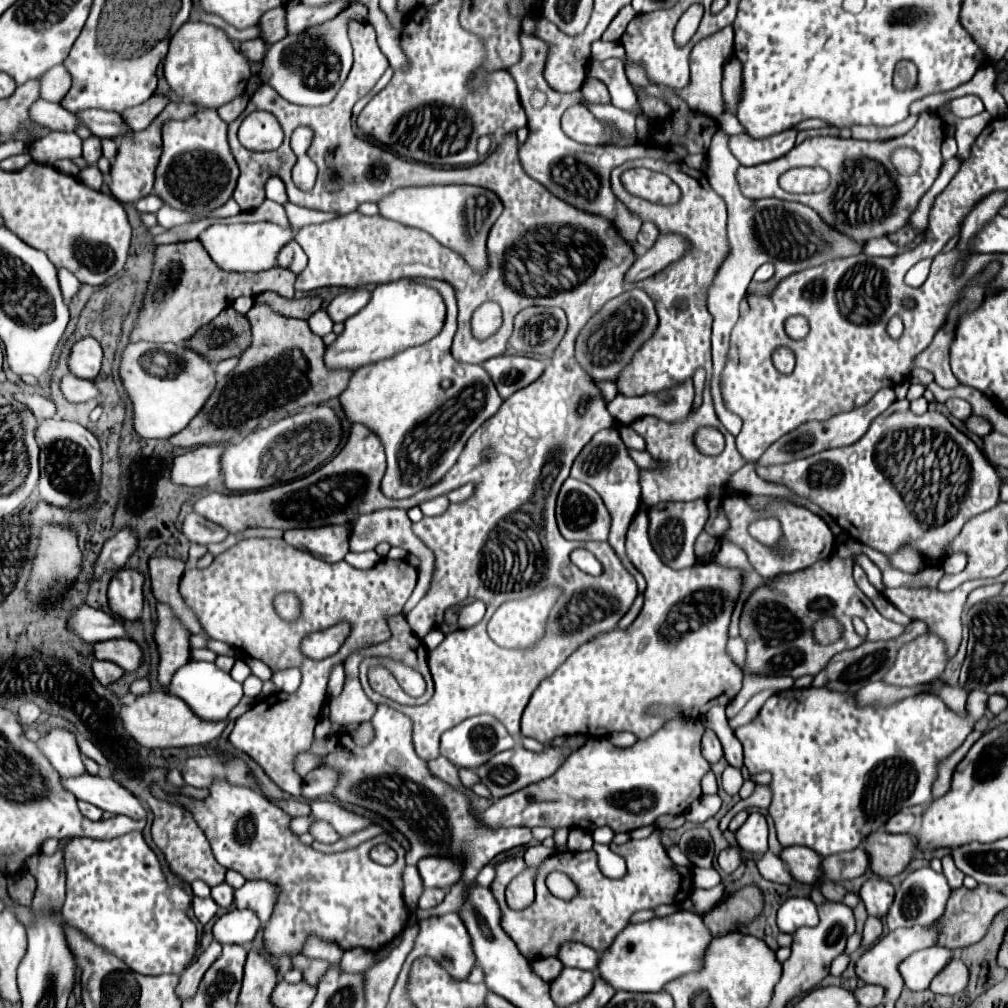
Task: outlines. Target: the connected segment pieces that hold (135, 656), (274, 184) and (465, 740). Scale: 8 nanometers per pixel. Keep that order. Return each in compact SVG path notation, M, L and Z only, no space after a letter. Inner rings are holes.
M131 638L107 640L105 644L95 644L95 658L115 662L125 672L135 672L143 664L143 650Z
M269 178L267 184L265 184L265 192L267 192L267 198L273 200L273 202L279 202L279 204L285 204L287 202L287 194L285 194L285 184L281 178Z
M479 714L463 720L455 728L443 732L441 736L441 756L449 758L457 768L477 768L485 764L485 760L493 758L497 752L509 750L515 746L515 738L507 732L507 728L491 714Z

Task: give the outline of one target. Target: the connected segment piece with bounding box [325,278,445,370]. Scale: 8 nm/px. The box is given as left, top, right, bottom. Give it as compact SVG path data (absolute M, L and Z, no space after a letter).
M401 278L395 282L381 284L373 290L373 300L345 322L345 330L327 348L325 364L329 368L349 368L357 370L373 360L385 360L409 346L429 342L441 328L445 320L445 302L441 294L423 282L413 278Z

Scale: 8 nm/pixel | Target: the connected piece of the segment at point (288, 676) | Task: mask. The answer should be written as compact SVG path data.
M287 668L287 670L279 670L273 674L273 684L277 692L285 692L291 694L299 688L301 684L301 670L299 668Z

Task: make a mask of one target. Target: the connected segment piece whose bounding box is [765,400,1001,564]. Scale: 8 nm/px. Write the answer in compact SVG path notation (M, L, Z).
M897 400L897 402L893 402L883 414L879 414L879 416L873 420L873 424L871 424L871 428L867 430L867 434L865 434L859 442L855 442L855 446L823 450L823 452L819 452L819 454L813 454L813 456L807 456L807 458L801 458L801 460L793 460L793 462L787 462L787 464L775 464L775 466L769 466L769 468L787 468L789 472L783 472L783 478L779 478L777 472L775 472L775 476L771 476L769 470L767 470L767 476L765 476L765 478L767 478L767 480L799 480L799 496L809 498L811 502L819 504L819 506L825 508L829 514L833 514L835 522L837 522L839 526L843 526L843 530L845 530L851 538L855 538L857 542L867 544L867 546L871 546L871 548L875 548L875 550L879 550L879 552L883 552L883 554L887 554L887 556L899 552L903 546L911 546L911 548L915 548L917 554L925 560L925 564L935 564L935 560L941 560L945 548L949 546L949 540L953 540L953 538L961 532L963 524L965 524L967 520L971 520L973 516L977 516L977 514L981 514L981 512L987 512L989 508L993 508L993 506L997 504L999 486L1001 486L1001 480L999 480L995 468L989 464L989 460L985 460L983 452L975 446L973 440L969 440L963 432L959 432L959 430L957 430L941 412L937 412L937 410L927 410L923 416L913 414L911 408L909 408L909 400Z

